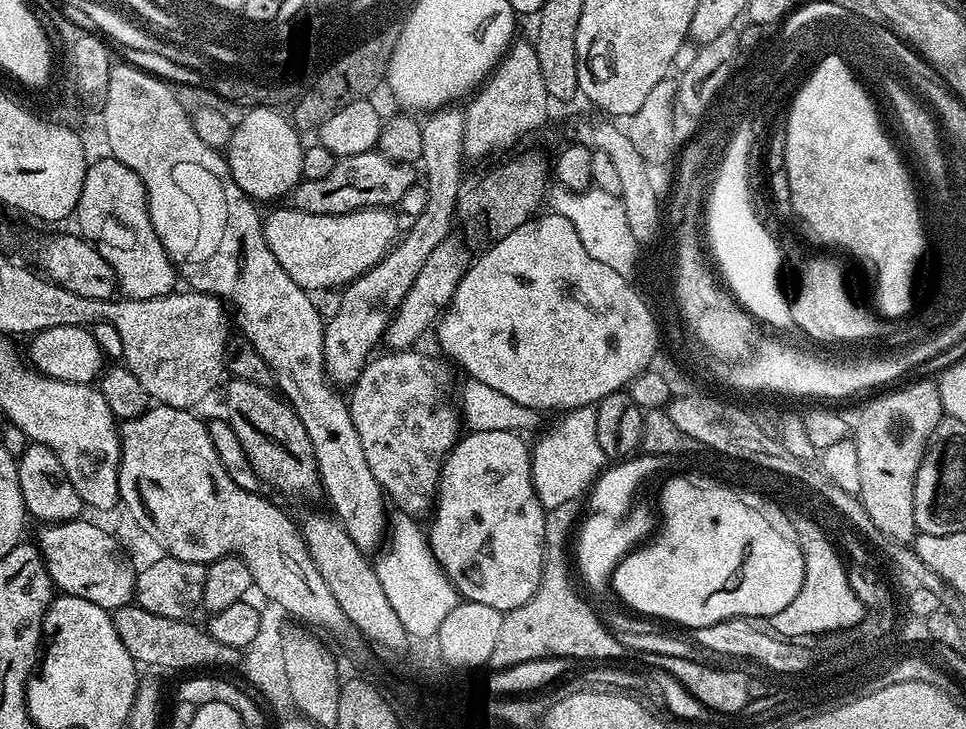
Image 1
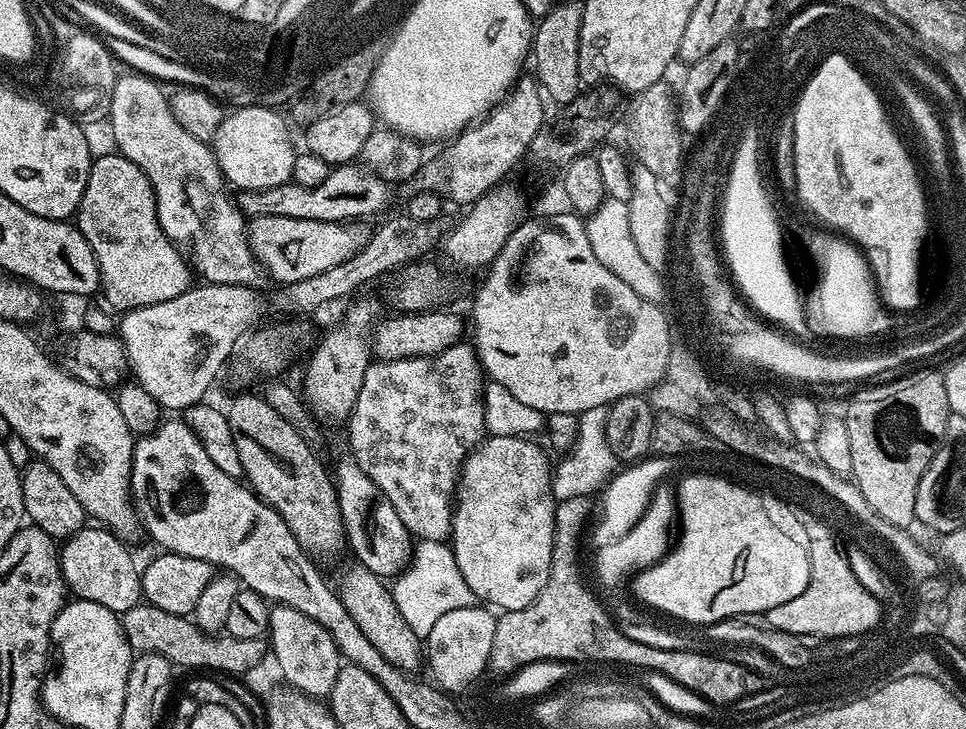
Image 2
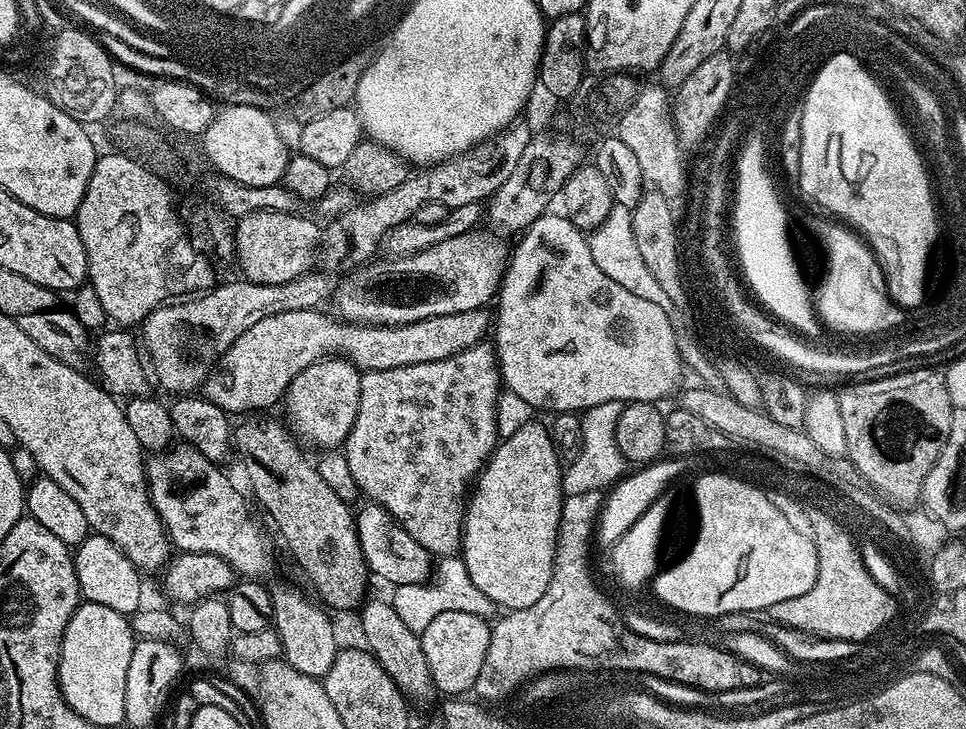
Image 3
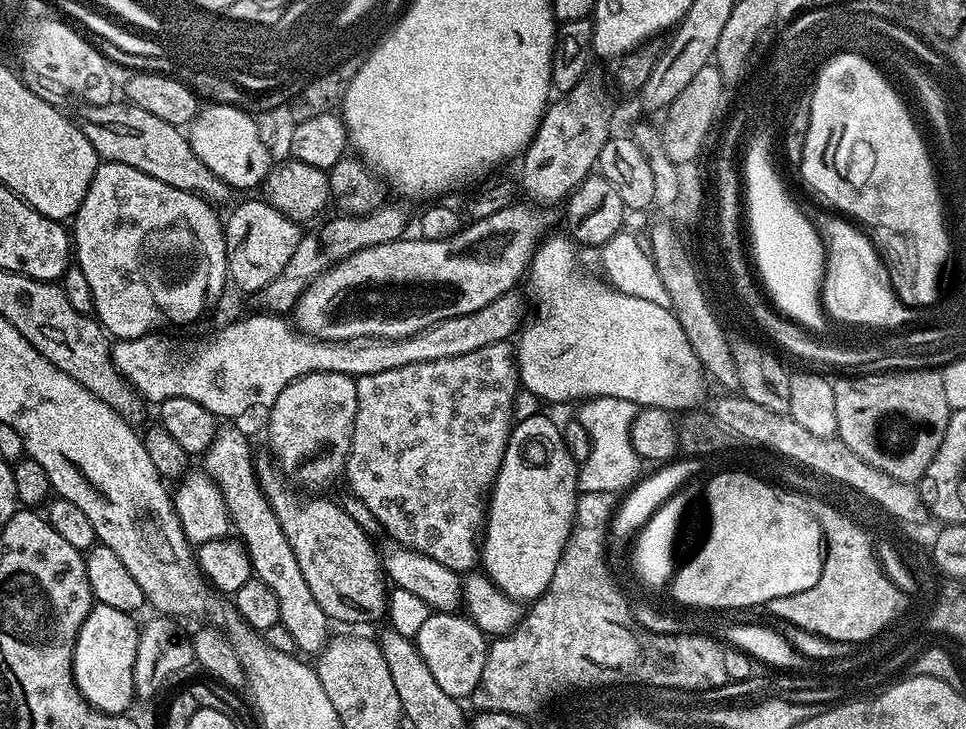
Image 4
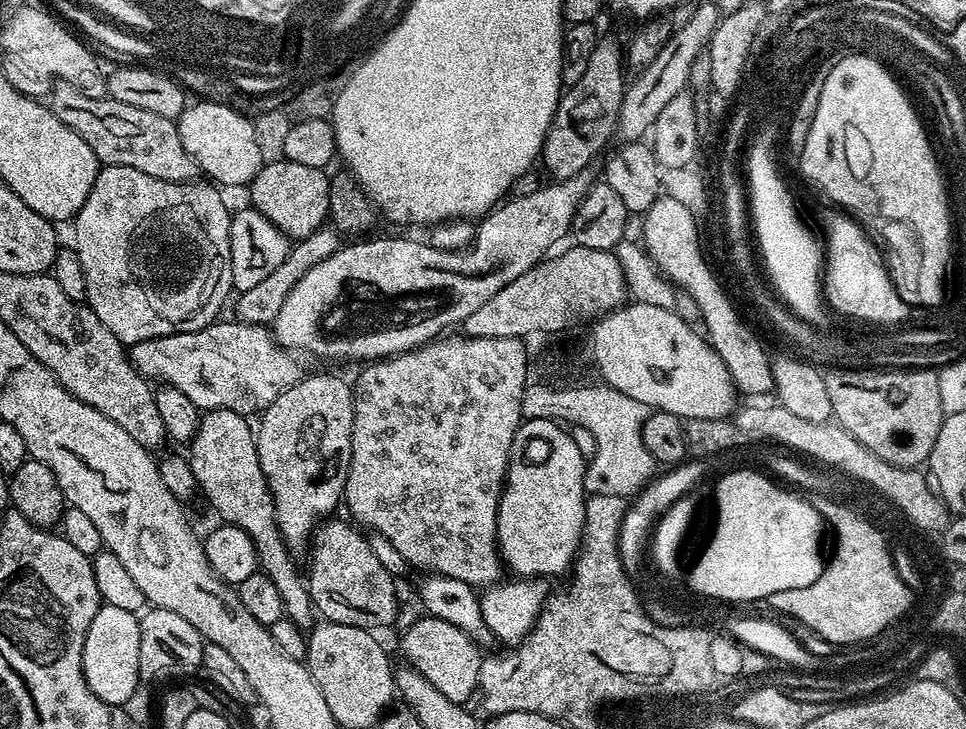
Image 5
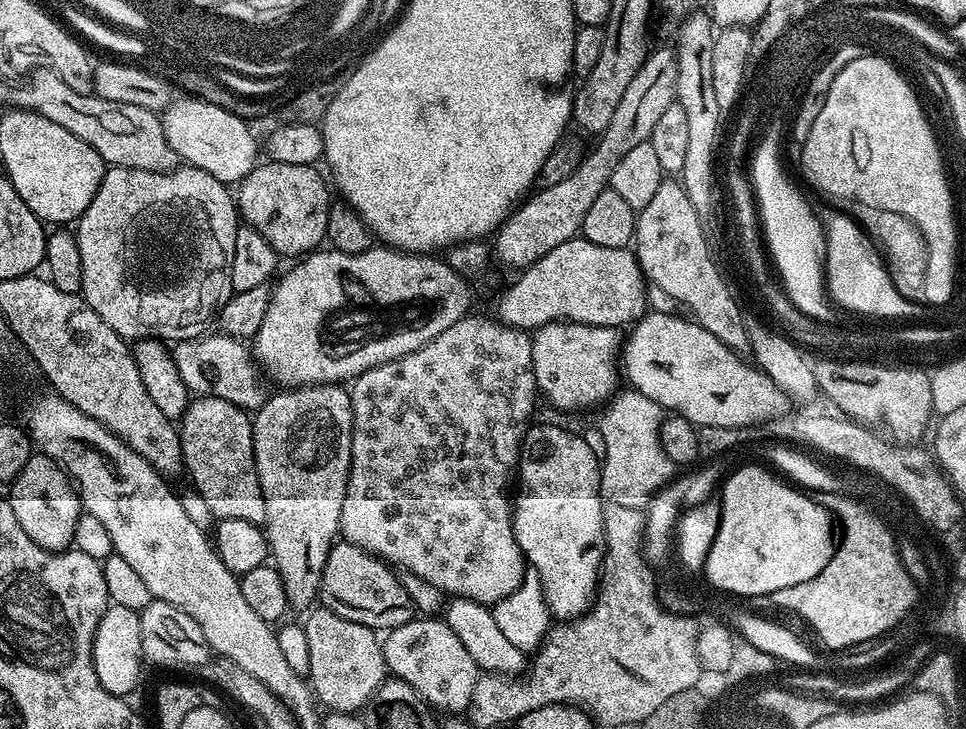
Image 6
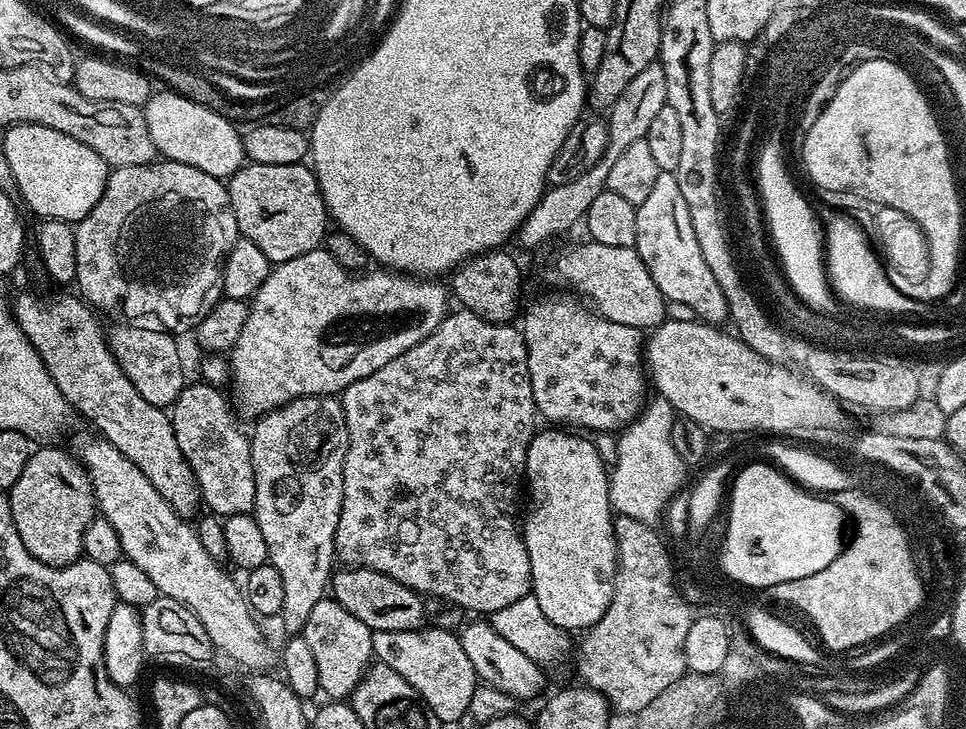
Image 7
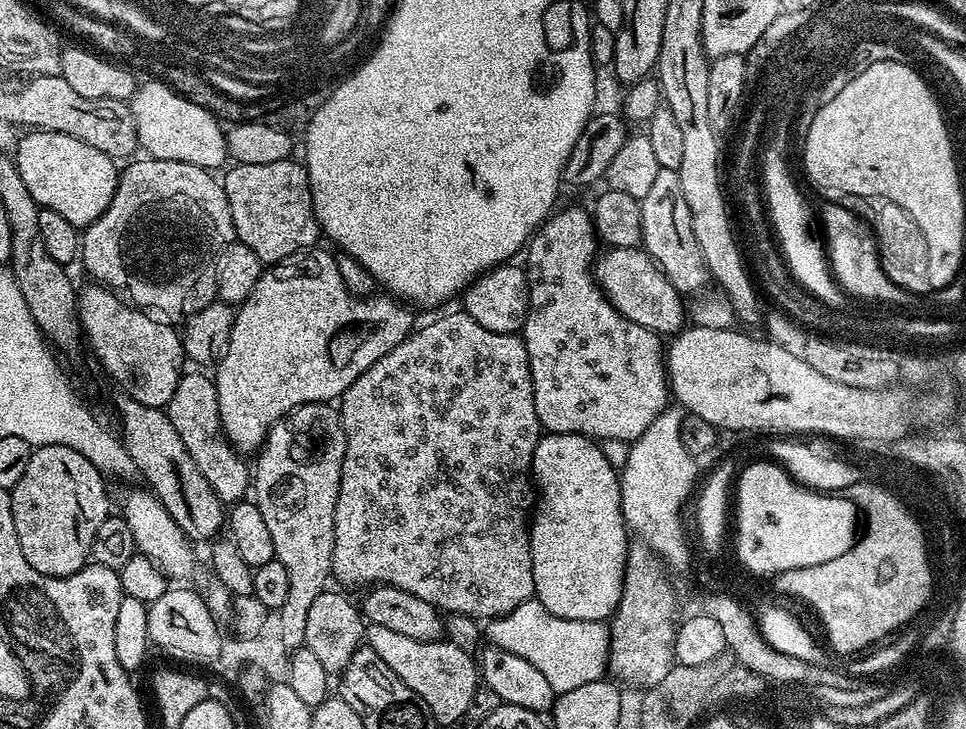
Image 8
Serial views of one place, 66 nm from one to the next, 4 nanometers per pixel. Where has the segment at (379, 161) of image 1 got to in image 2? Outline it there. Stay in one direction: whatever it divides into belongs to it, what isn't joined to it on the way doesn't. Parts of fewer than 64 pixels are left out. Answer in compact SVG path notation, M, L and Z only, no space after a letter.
M363 163L337 164L318 186L302 186L289 182L266 190L243 190L239 193L240 212L248 220L254 218L310 218L314 222L356 222L360 216L372 216L388 204L389 181L374 174Z

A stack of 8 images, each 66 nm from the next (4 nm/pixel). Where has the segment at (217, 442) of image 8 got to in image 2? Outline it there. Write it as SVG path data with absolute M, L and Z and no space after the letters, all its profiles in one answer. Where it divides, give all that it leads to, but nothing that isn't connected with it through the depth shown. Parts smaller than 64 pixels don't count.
M284 604L275 605L268 614L267 643L270 656L277 660L283 683L303 696L326 698L342 667L342 657L334 638L314 618L306 618L298 610Z

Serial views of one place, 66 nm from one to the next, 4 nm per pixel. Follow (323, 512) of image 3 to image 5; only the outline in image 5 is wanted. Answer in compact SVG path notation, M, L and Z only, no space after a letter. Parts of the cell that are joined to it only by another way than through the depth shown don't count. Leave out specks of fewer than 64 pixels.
M325 519L317 527L310 541L312 557L308 560L306 579L313 609L319 615L321 612L321 617L324 620L338 622L339 624L349 624L350 626L358 626L359 628L367 628L369 630L384 628L387 624L389 626L395 625L398 611L396 584L392 581L392 576L388 573L387 566L380 561L379 554L368 545L367 538L363 536L365 533L359 527L353 526L347 519L344 519L345 521L336 519Z

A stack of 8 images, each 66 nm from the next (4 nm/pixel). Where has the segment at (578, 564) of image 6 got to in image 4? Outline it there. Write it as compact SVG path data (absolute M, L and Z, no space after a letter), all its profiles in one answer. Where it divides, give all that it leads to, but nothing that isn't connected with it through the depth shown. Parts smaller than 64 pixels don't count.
M544 414L519 421L508 435L506 454L492 484L492 495L488 497L479 558L484 575L489 576L507 596L521 602L531 602L548 589L572 529L577 495L578 460L572 457L571 450L564 445L559 426L547 420Z

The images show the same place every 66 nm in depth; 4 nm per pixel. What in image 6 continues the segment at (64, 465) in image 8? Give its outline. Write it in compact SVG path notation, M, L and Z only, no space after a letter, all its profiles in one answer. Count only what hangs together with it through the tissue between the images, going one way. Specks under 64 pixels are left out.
M33 454L7 492L7 504L14 510L22 530L30 534L35 544L51 552L63 552L72 544L74 526L78 526L78 518L82 514L80 494L68 479L67 472L49 456Z

